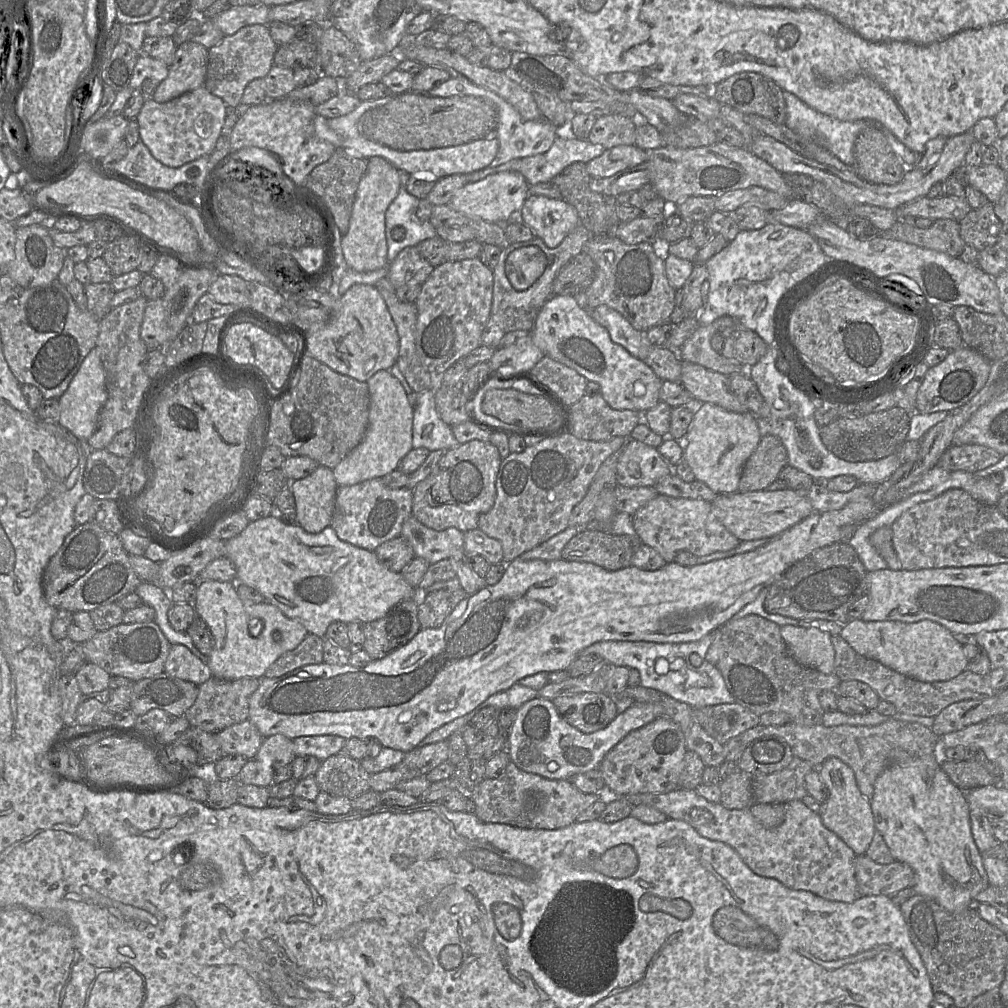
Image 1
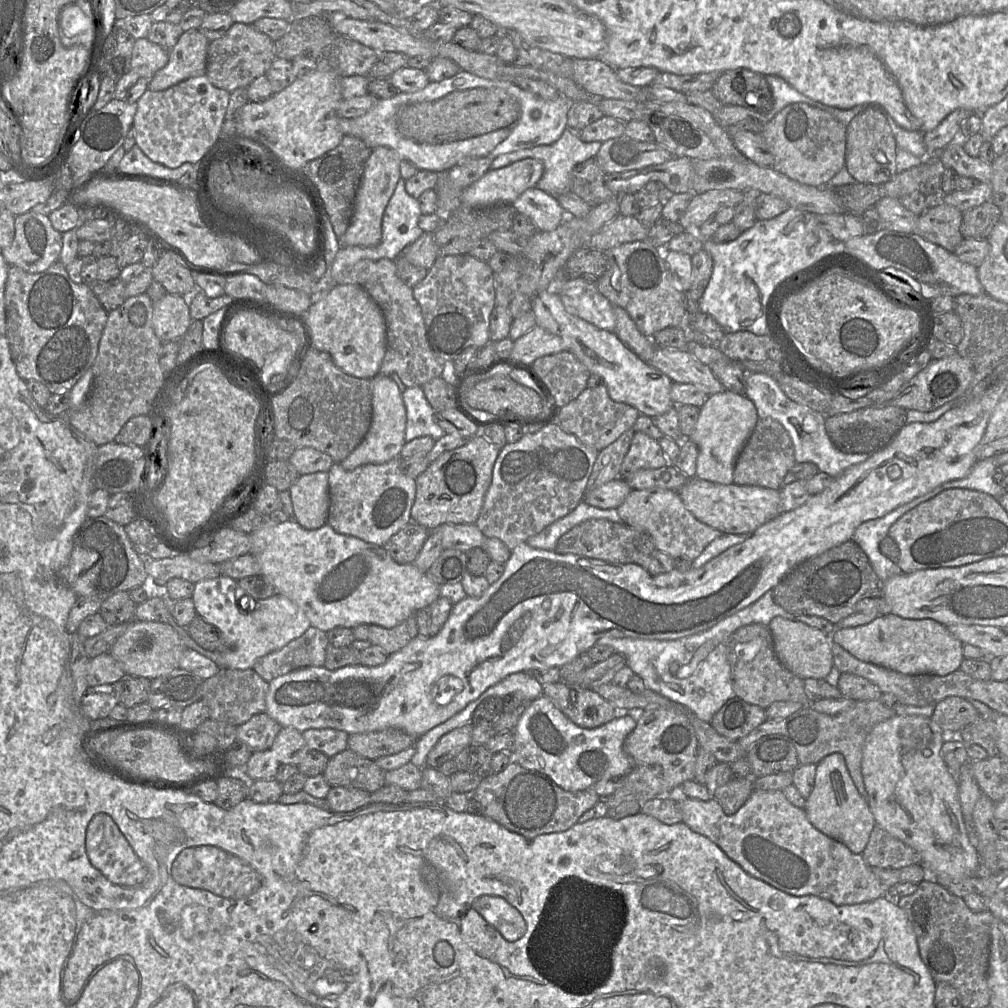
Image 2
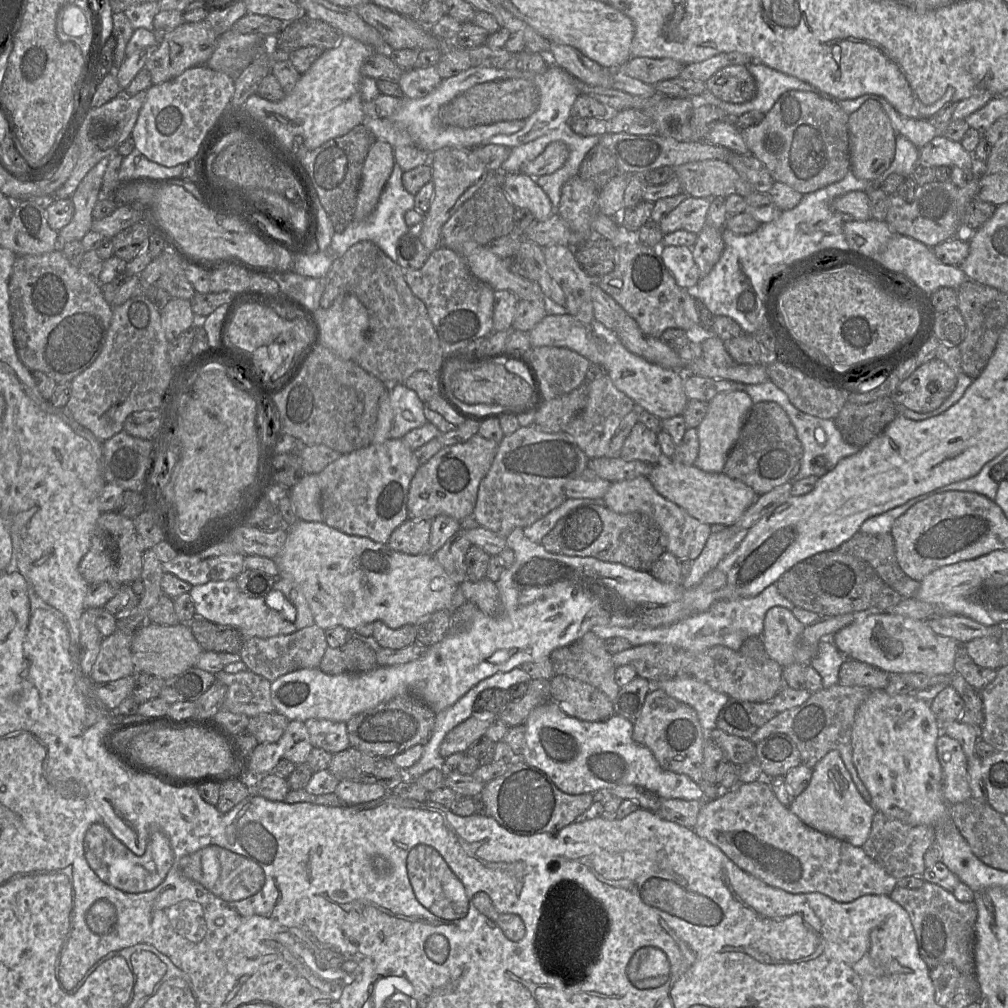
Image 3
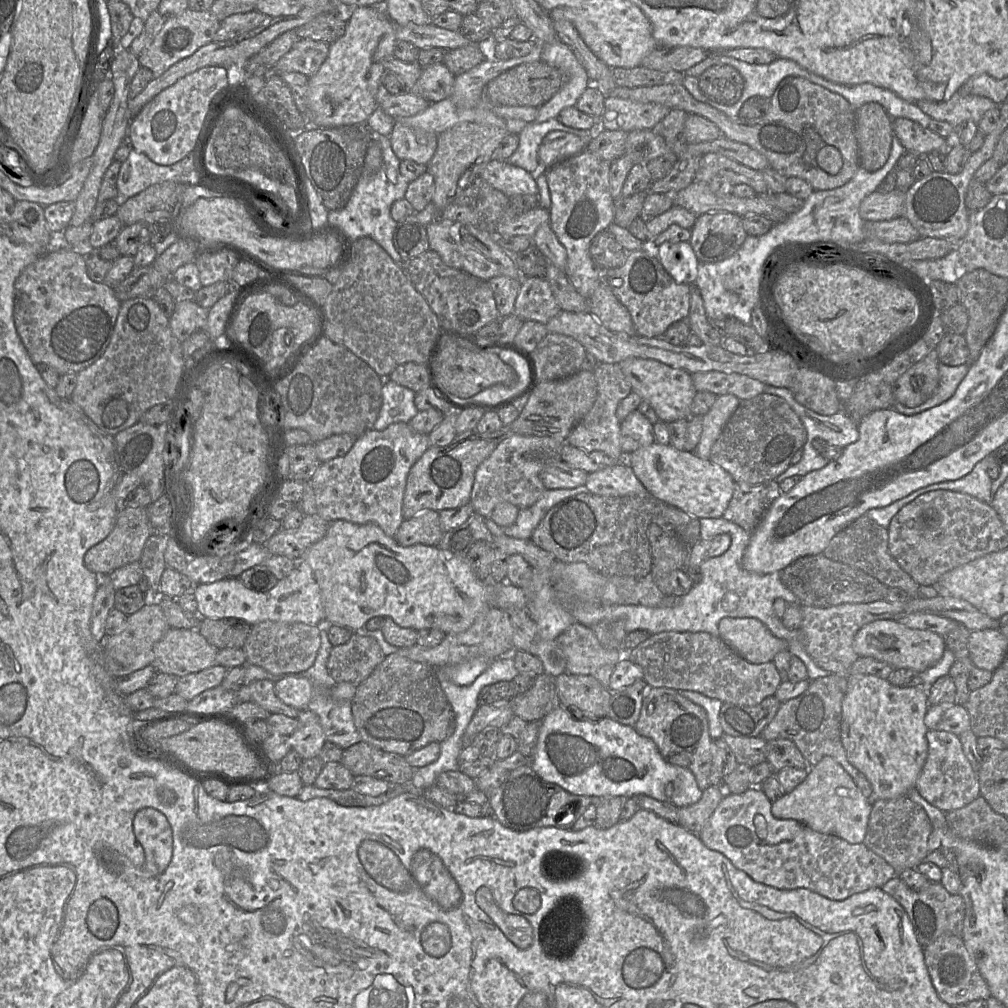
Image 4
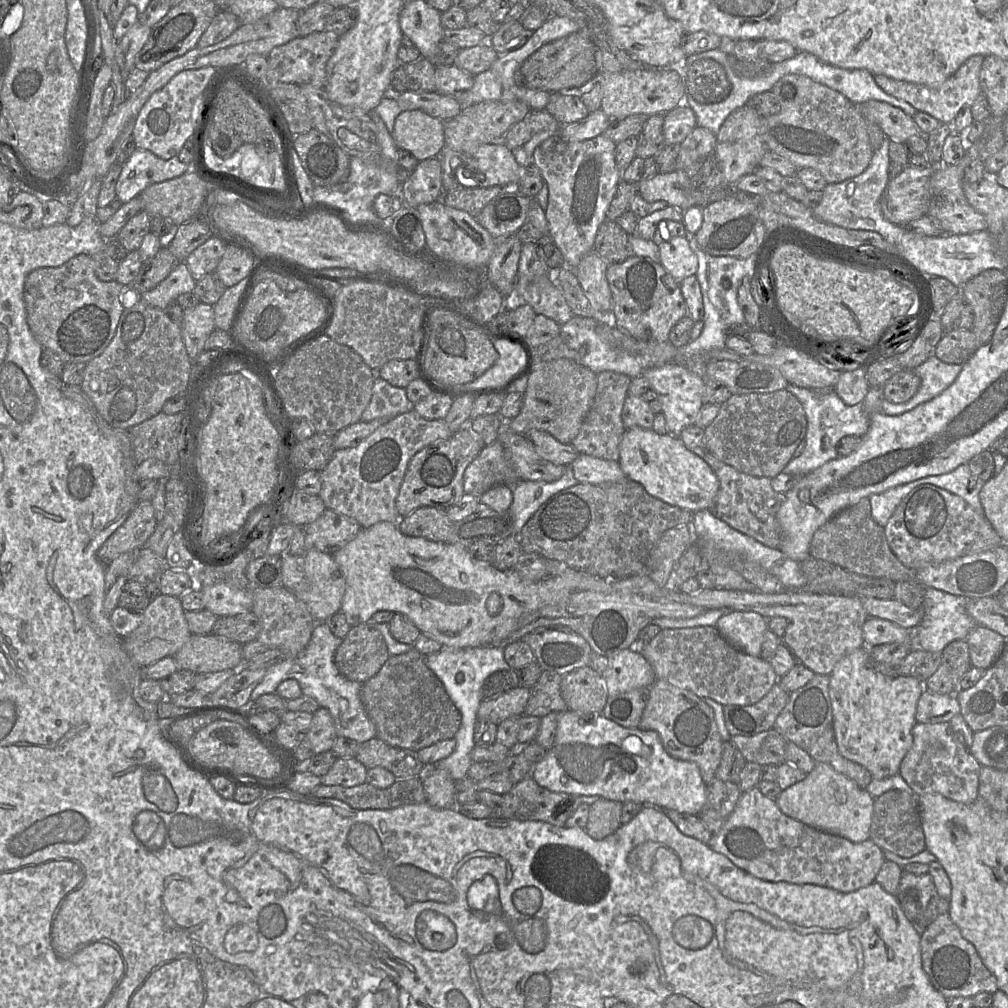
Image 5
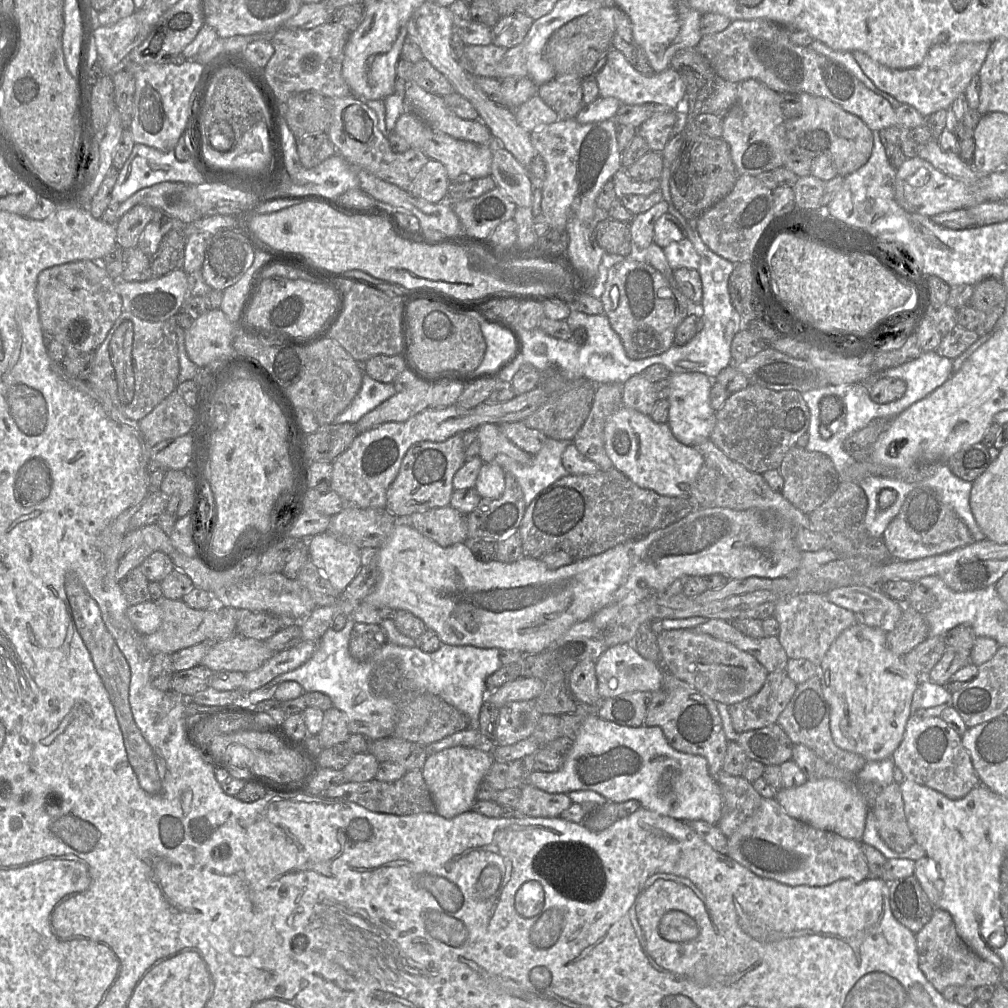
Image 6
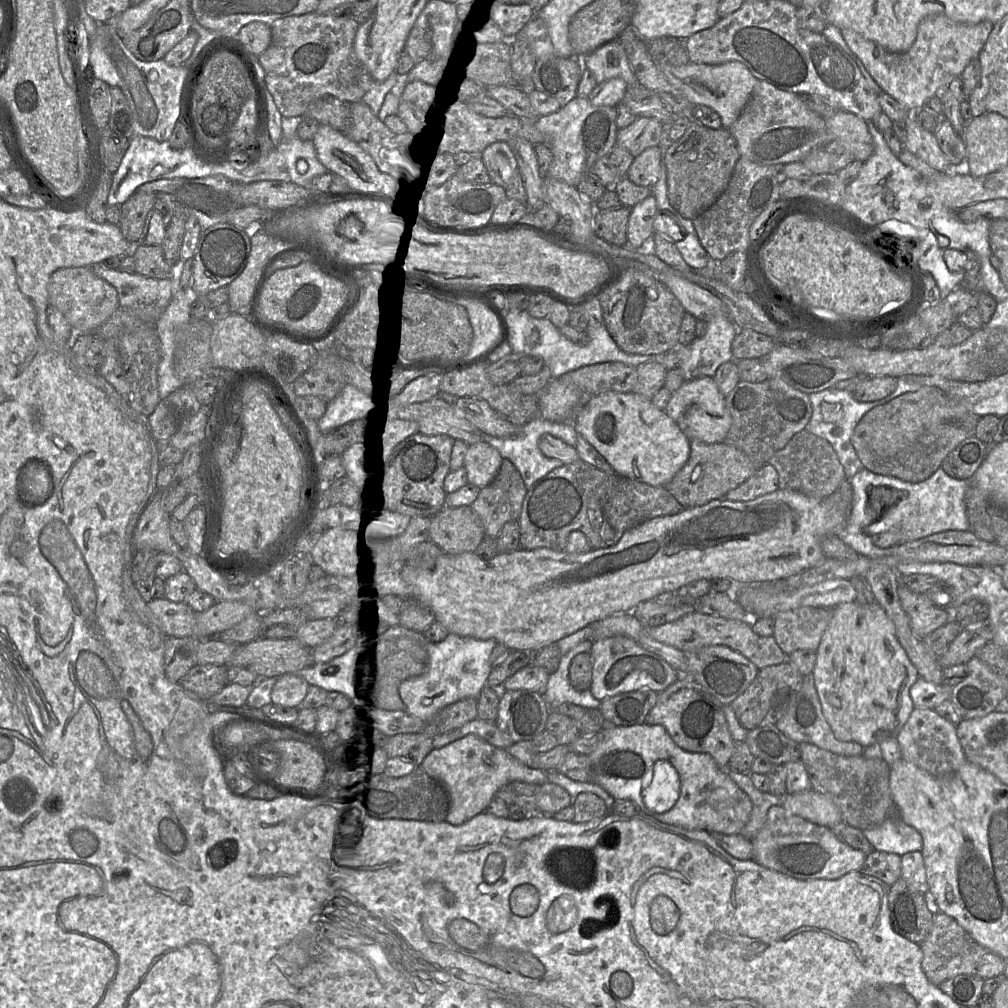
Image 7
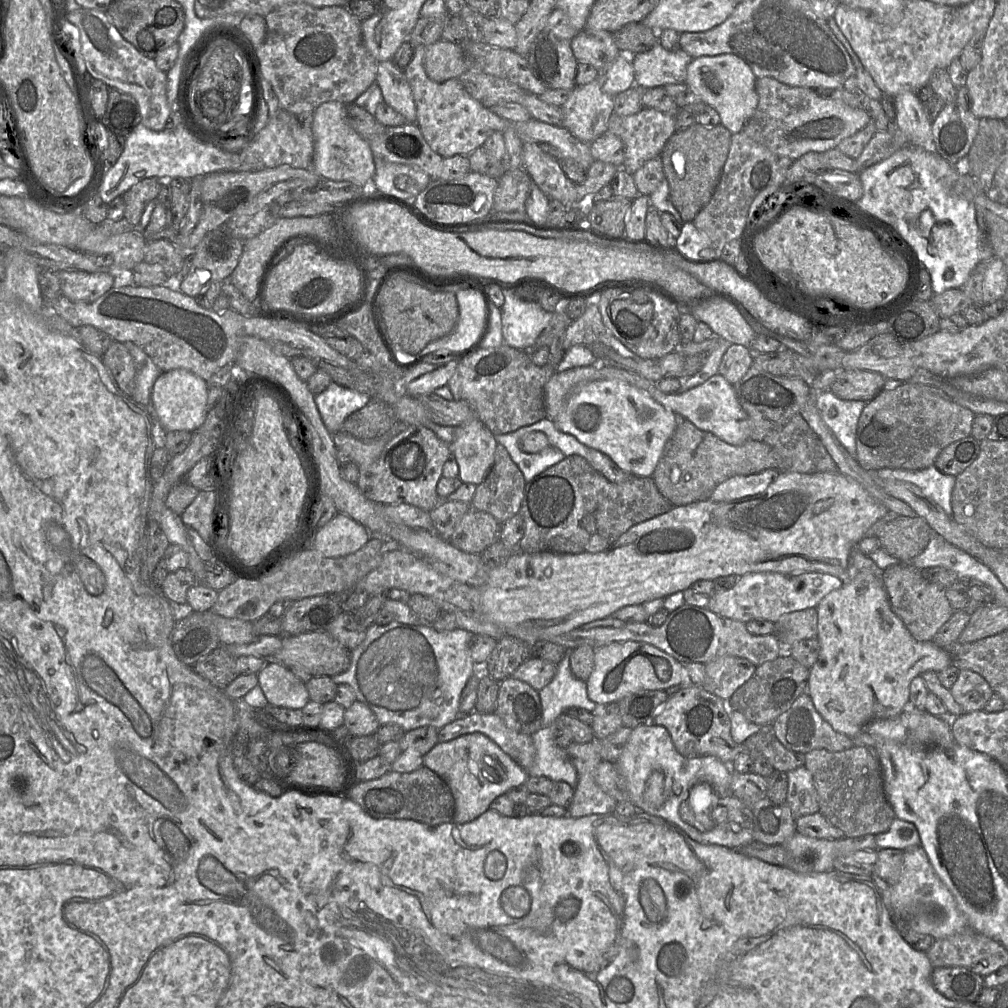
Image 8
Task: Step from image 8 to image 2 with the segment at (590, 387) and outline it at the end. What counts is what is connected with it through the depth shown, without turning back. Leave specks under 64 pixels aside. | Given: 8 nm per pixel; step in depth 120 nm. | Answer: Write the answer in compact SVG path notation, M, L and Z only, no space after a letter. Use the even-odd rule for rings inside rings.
M693 477L677 492L694 517L723 534L752 534L783 513L780 491L761 486L723 485Z

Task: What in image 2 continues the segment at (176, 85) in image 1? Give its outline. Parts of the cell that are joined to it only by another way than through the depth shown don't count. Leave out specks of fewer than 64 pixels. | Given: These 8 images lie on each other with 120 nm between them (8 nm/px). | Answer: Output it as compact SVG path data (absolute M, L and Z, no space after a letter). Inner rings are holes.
M199 29L182 32L176 45L169 52L167 64L154 74L148 89L166 90L188 78L206 74L209 43Z

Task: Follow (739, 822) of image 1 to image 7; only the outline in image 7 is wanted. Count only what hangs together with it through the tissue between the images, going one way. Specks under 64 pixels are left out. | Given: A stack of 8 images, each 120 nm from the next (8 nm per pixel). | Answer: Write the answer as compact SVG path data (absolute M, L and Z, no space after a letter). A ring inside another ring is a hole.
M782 805L770 807L765 824L751 842L754 861L800 880L837 879L849 872L860 871L867 856L841 841L830 828L794 815Z

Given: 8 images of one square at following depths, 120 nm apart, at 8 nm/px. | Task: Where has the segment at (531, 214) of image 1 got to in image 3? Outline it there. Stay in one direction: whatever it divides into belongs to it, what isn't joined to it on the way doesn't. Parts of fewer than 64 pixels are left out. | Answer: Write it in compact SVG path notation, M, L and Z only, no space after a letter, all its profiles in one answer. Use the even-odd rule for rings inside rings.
M522 171L504 173L502 189L516 208L530 210L537 221L545 221L553 213L548 195L535 178Z

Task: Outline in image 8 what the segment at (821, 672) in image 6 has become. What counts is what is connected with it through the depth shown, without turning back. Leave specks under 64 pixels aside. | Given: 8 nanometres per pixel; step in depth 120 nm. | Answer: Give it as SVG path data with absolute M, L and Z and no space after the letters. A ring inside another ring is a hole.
M859 571L850 583L844 584L840 589L834 590L826 595L816 606L816 610L818 613L817 638L820 642L821 651L817 662L810 668L807 693L810 695L816 710L823 719L827 721L834 730L846 736L855 737L858 733L865 730L867 724L873 720L889 719L899 716L910 706L910 683L915 677L927 671L938 673L946 667L952 666L952 657L946 648L940 647L932 641L919 641L913 637L904 622L893 611L883 579L878 578L871 572Z

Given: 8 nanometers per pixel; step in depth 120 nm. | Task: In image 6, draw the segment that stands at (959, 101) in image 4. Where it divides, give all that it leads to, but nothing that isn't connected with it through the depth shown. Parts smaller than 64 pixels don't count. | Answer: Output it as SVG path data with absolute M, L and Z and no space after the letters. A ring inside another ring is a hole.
M991 41L937 44L930 48L923 61L912 68L892 69L886 67L862 51L852 51L863 72L882 91L902 104L913 106L921 115L928 117L938 110L950 109L953 101L965 93L971 79L979 74L986 59Z

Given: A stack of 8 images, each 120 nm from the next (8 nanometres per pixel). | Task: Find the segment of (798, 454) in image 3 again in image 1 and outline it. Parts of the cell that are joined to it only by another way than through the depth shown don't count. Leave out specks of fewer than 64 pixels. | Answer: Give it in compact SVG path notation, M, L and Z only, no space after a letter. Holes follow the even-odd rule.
M774 435L762 436L743 467L738 491L765 490L786 465L787 450L781 440Z

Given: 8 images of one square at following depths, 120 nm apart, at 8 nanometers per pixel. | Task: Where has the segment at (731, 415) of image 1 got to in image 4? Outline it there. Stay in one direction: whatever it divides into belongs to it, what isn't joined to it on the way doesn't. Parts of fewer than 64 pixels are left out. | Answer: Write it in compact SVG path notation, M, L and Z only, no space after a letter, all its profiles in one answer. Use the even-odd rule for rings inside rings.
M733 394L719 395L710 410L703 416L701 438L694 451L701 459L709 459L713 444L739 403L740 399Z

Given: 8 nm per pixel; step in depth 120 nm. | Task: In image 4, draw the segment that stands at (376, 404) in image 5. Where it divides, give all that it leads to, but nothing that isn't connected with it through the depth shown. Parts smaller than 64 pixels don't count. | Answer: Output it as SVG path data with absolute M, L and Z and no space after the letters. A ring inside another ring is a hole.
M392 380L382 386L382 405L373 429L384 430L396 422L408 423L418 413L415 406L415 392Z

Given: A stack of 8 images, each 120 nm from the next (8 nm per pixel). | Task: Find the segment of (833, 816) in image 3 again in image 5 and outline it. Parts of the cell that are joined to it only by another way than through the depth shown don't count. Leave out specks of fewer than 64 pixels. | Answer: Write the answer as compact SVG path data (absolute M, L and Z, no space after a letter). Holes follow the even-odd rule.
M817 763L804 780L782 790L775 801L782 813L809 827L841 836L853 843L870 839L874 798L829 764Z

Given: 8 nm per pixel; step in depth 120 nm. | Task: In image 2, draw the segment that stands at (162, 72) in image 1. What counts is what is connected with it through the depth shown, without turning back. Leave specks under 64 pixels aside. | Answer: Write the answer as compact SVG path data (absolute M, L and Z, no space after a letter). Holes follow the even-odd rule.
M139 38L135 40L132 50L131 71L138 73L140 77L151 79L167 64L168 60L168 50L148 38Z

